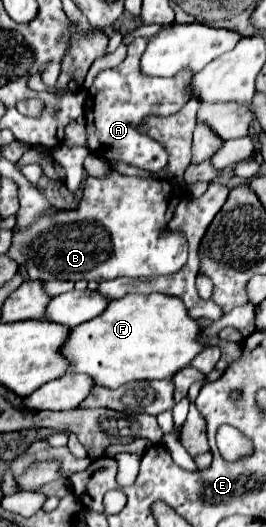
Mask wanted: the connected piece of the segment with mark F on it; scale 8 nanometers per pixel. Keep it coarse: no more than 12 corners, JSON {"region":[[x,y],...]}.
{"region":[[126,294],[72,328],[74,372],[166,380],[206,348],[184,302]]}

